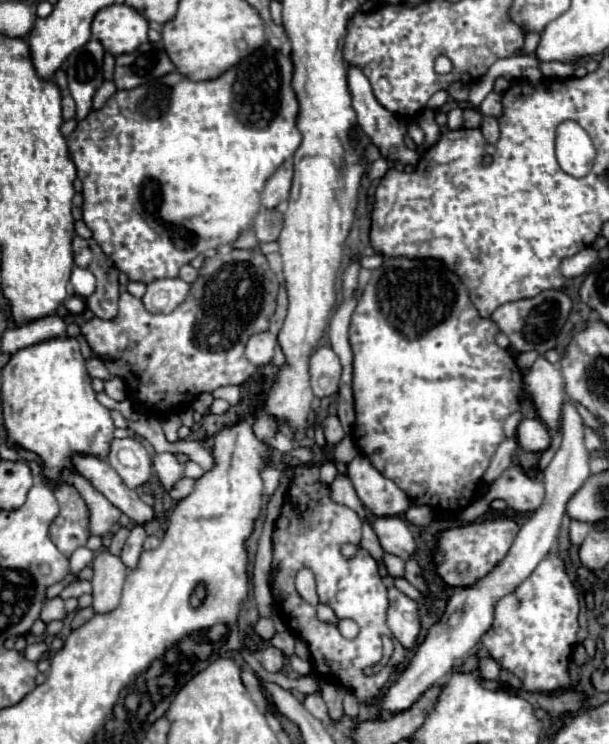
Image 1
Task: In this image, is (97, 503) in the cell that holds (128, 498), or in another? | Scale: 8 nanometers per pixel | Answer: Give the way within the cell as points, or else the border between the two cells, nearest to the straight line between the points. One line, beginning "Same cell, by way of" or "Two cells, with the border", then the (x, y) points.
Two cells, with the border (75, 472), (88, 479), (100, 493), (103, 493), (108, 498), (110, 503), (113, 503), (120, 509), (121, 514)

